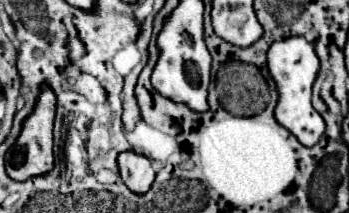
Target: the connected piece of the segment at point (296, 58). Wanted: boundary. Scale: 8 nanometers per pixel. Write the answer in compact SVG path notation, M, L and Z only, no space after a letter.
M301 36L275 42L267 52L267 66L279 88L279 104L275 108L275 118L285 126L303 146L313 146L325 132L325 122L321 114L311 104L311 88L319 72L319 58L315 46Z

